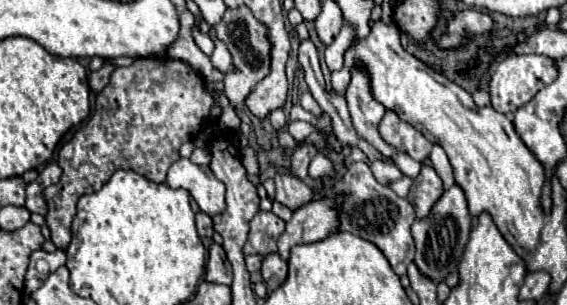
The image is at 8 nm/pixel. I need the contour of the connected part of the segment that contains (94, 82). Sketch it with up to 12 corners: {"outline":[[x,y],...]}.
{"outline":[[110,61],[100,71],[88,75],[94,95],[108,85],[114,65]]}

